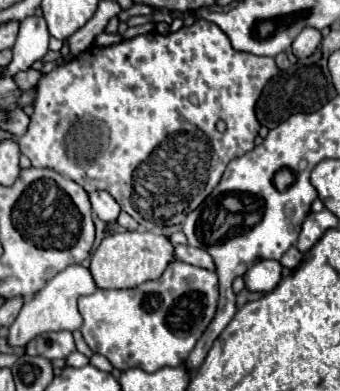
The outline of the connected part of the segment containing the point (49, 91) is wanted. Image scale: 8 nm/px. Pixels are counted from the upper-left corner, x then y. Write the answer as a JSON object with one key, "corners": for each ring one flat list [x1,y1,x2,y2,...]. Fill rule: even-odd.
{"corners":[[198,19,192,27,182,27,180,31,170,33,166,37,152,31,152,33,146,33,146,35,132,37,128,41,120,41,116,45,90,47,88,51,74,57,72,61,68,61,68,63,56,67,54,71,46,73,38,81,38,85,36,85,38,97,36,97,36,103,34,103,34,113,30,117,30,127,28,127,26,135,22,135,18,139,18,145,20,145,20,151,32,161,32,167,54,169,54,171,70,177,72,181,76,181,88,193,98,191,98,189,108,191,120,203,122,211,132,215,148,231,154,231,156,227,184,223,186,215,190,211,194,211,212,193,212,189,218,185,226,165,232,159,238,159,238,157,242,157,242,155,246,155,248,151,254,149,254,139,260,131,260,125,258,125,256,115,254,115,254,103,258,101,258,95,262,93,262,87,274,75,278,75,278,67,276,67,272,57,258,57,258,55,234,51,230,47,230,41,226,39,226,35,220,31,220,27,214,27,214,23,206,23,204,19],[190,95,196,95,198,103,192,103],[218,121,224,121,224,125,226,125,224,131,218,131,218,127,216,127]]}

